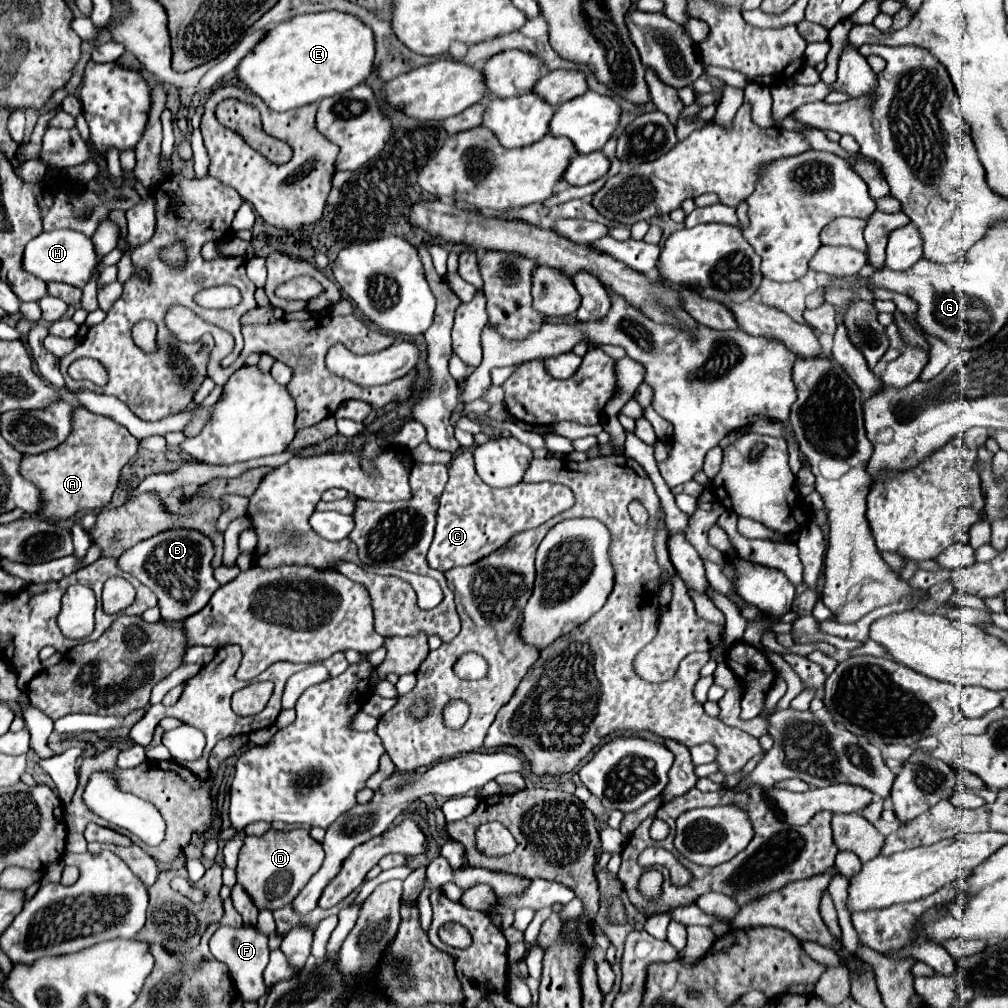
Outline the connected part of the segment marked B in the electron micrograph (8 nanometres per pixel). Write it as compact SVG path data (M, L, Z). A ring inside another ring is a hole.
M170 528L124 552L120 556L120 568L134 574L156 594L162 620L178 622L202 610L218 590L220 584L212 576L212 558L214 544L208 540L208 536L192 528Z

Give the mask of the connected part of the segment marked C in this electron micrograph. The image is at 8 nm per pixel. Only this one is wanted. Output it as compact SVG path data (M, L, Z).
M464 450L450 462L450 480L444 494L440 496L436 534L428 550L428 566L446 572L454 566L474 564L498 548L506 546L512 536L538 528L552 516L574 506L574 494L567 486L554 482L538 484L516 484L510 488L490 488L486 486L474 468L472 452Z

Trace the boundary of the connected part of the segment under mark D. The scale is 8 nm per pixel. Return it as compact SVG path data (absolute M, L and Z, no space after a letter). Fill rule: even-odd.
M270 828L262 836L246 836L244 848L238 860L238 884L246 888L254 904L262 908L278 910L290 904L304 884L320 870L324 862L322 844L312 840L308 830L274 830Z

